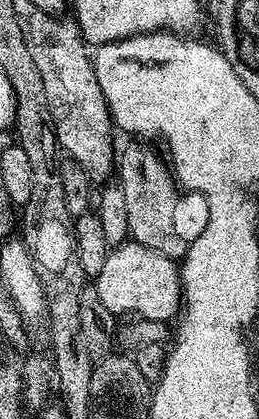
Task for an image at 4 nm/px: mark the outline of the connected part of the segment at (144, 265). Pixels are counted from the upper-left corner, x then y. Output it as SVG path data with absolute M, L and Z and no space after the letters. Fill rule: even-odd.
M135 242L115 245L102 270L94 277L94 287L102 306L114 314L133 312L133 317L142 320L171 321L181 307L182 289L177 261L175 264L164 255L168 254Z

